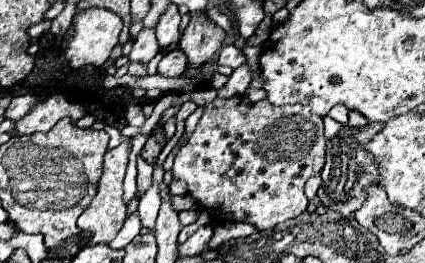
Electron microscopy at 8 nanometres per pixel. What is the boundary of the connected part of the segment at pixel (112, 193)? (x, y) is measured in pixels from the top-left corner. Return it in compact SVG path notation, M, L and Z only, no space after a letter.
M120 144L112 150L106 152L104 156L104 172L102 172L102 178L98 182L98 192L96 196L92 198L90 206L78 216L78 230L80 232L88 232L90 238L84 238L80 234L76 236L70 236L66 242L76 242L76 244L100 244L100 242L110 242L118 230L122 228L122 222L126 218L126 210L128 210L128 204L124 202L124 190L122 190L122 180L124 180L124 172L126 172L126 164L128 164L128 152L130 152L130 144Z

